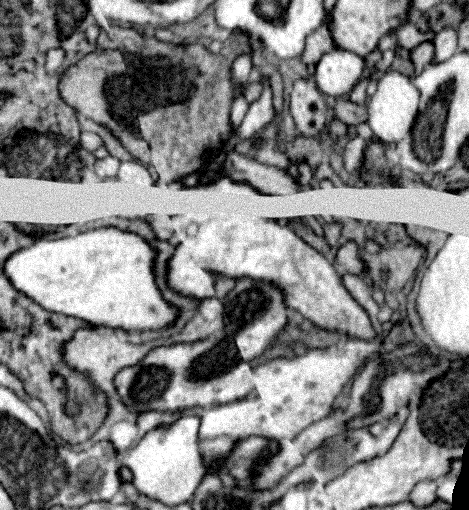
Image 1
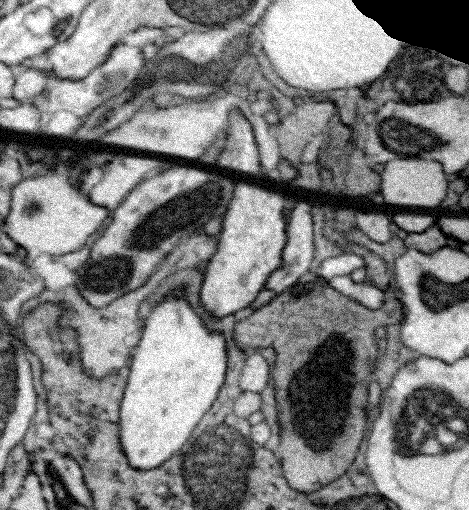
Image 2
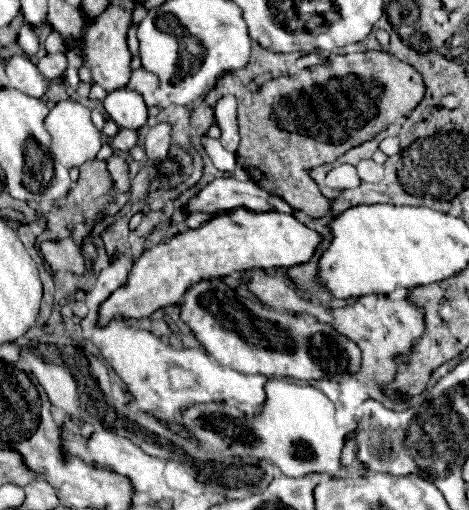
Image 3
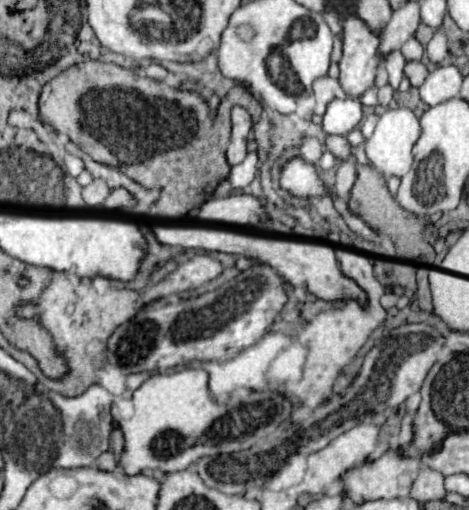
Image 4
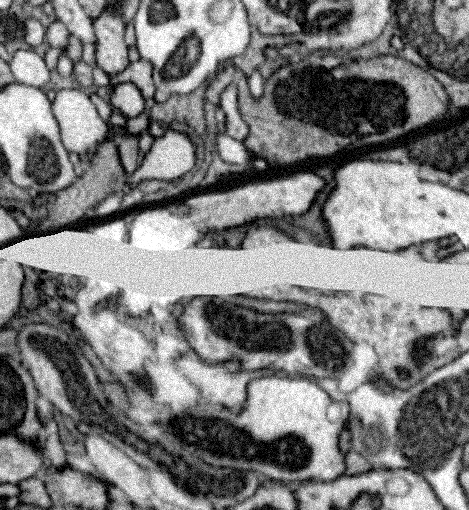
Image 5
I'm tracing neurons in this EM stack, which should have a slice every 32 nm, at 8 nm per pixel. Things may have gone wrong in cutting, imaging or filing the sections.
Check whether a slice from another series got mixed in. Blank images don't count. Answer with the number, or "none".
none

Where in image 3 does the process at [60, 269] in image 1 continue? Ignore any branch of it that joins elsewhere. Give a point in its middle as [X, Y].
[374, 248]

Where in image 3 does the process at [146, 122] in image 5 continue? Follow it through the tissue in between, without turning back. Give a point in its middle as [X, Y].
[126, 139]

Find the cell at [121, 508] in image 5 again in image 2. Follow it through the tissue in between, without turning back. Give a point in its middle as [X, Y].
[32, 81]

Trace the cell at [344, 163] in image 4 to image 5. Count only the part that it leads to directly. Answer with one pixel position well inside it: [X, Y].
[128, 148]

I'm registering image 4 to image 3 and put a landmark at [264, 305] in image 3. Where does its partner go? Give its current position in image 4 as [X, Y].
[206, 288]

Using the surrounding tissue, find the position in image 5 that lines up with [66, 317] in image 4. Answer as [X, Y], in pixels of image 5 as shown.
[391, 326]

